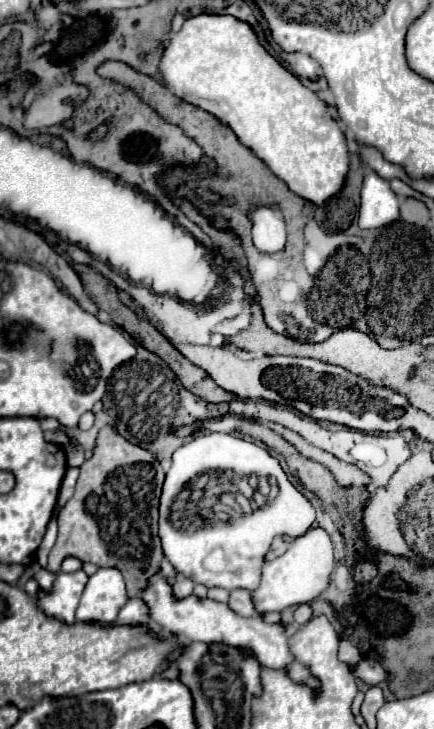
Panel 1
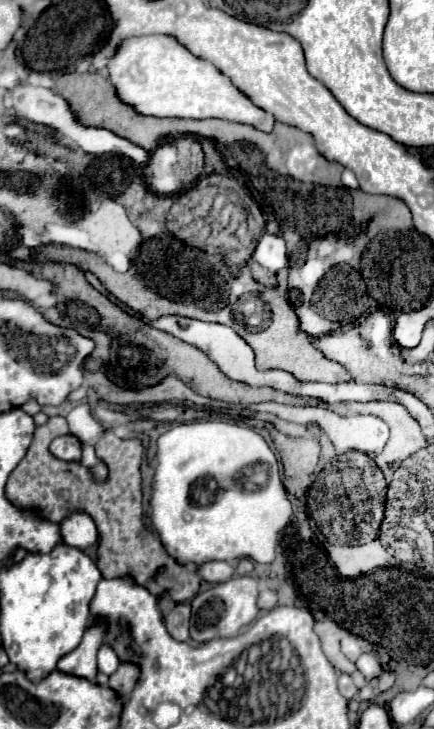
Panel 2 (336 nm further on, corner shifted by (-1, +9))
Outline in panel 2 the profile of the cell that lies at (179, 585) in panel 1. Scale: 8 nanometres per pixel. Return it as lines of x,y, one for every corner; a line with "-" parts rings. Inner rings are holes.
121,663
119,669
109,677
109,687
119,695
129,697
129,693
137,685
137,675
141,675
141,671
137,671
137,663

